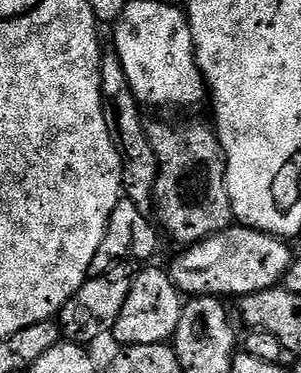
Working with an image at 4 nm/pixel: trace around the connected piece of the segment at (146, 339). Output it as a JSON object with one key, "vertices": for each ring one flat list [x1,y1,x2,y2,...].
{"vertices":[[148,267,144,271,143,268,130,289,130,297,126,297,126,305,122,305,122,313,118,313,118,321,110,333,111,338,116,338,117,344,125,347,168,343,178,329,184,305,182,292,172,282,172,276,167,270]]}

